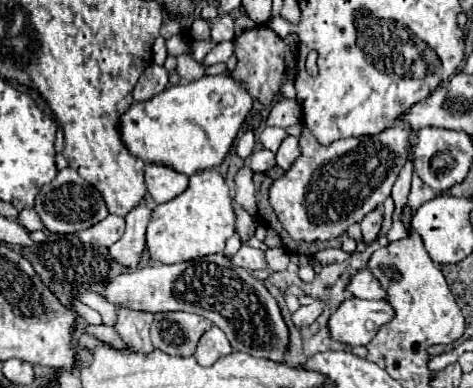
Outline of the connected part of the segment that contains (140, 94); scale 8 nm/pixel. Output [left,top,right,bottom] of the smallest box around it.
[134,65,168,101]

